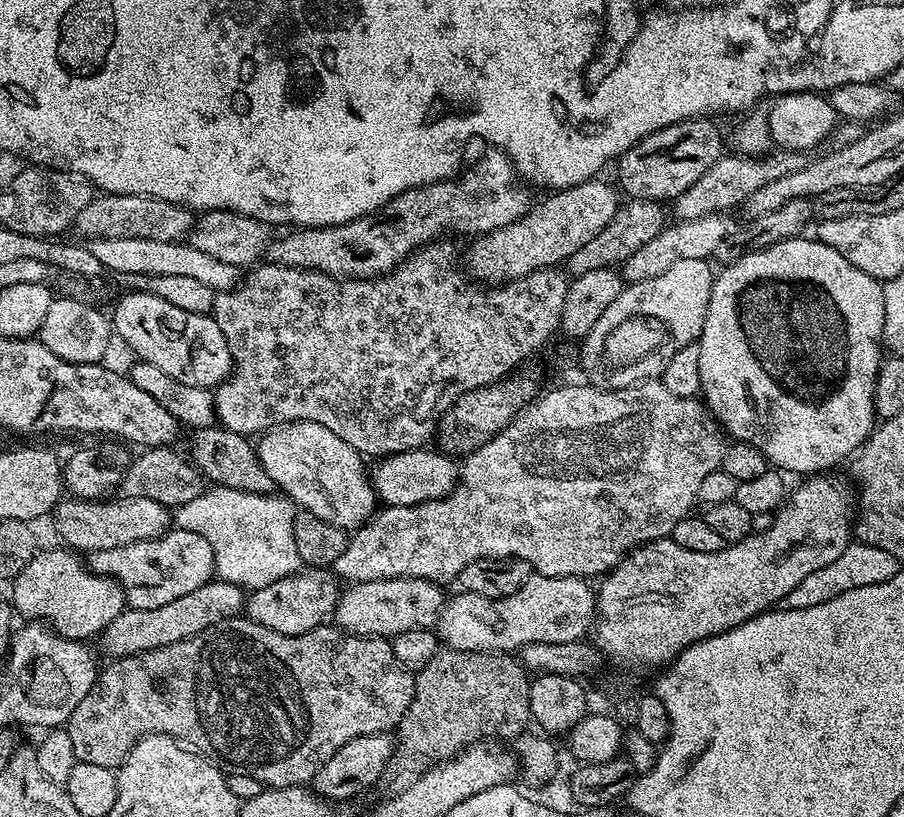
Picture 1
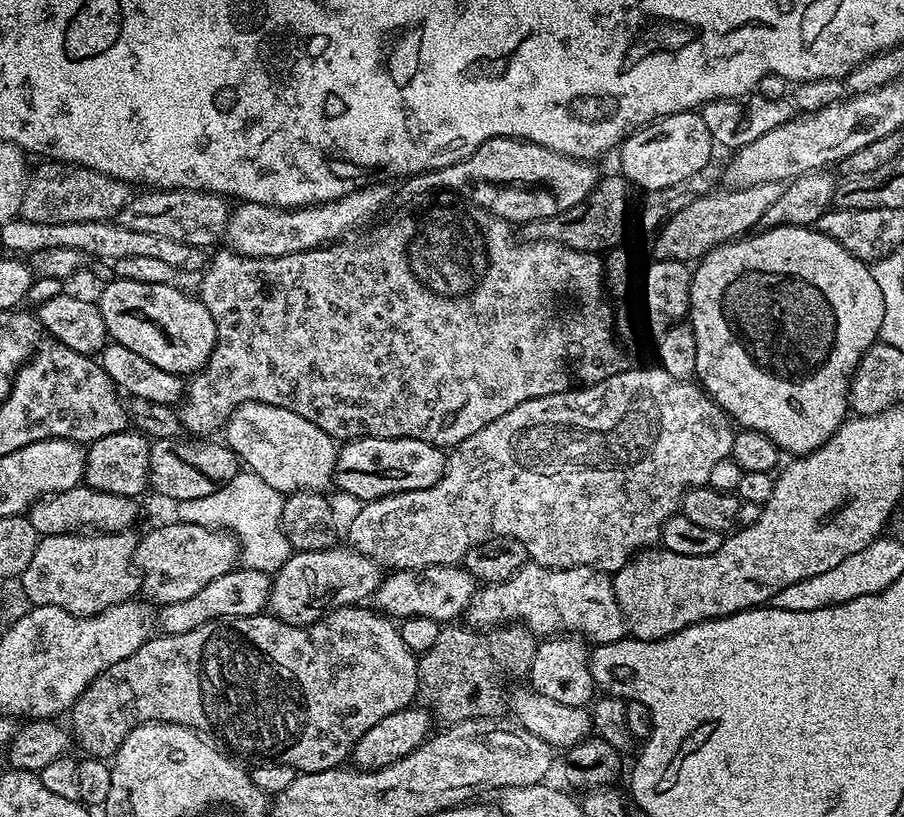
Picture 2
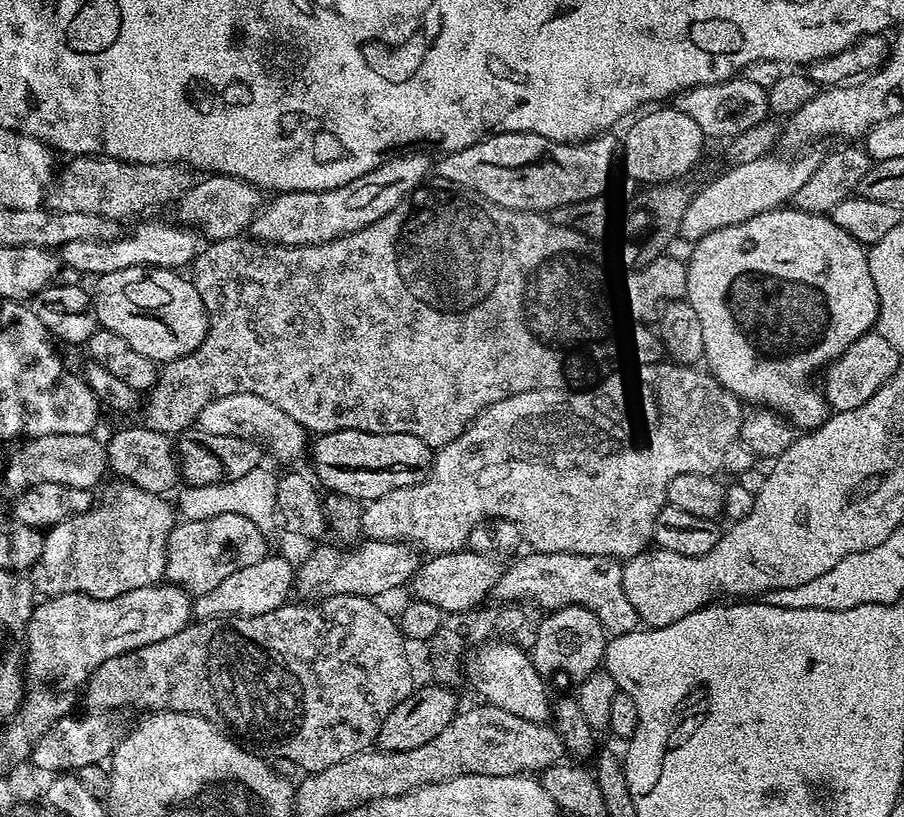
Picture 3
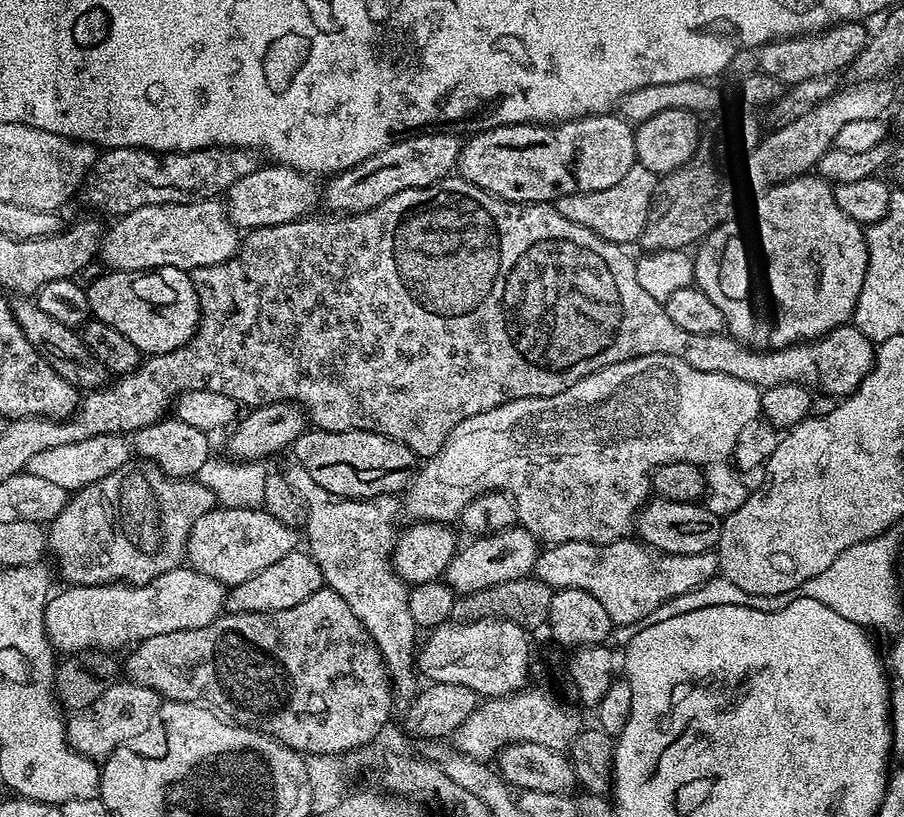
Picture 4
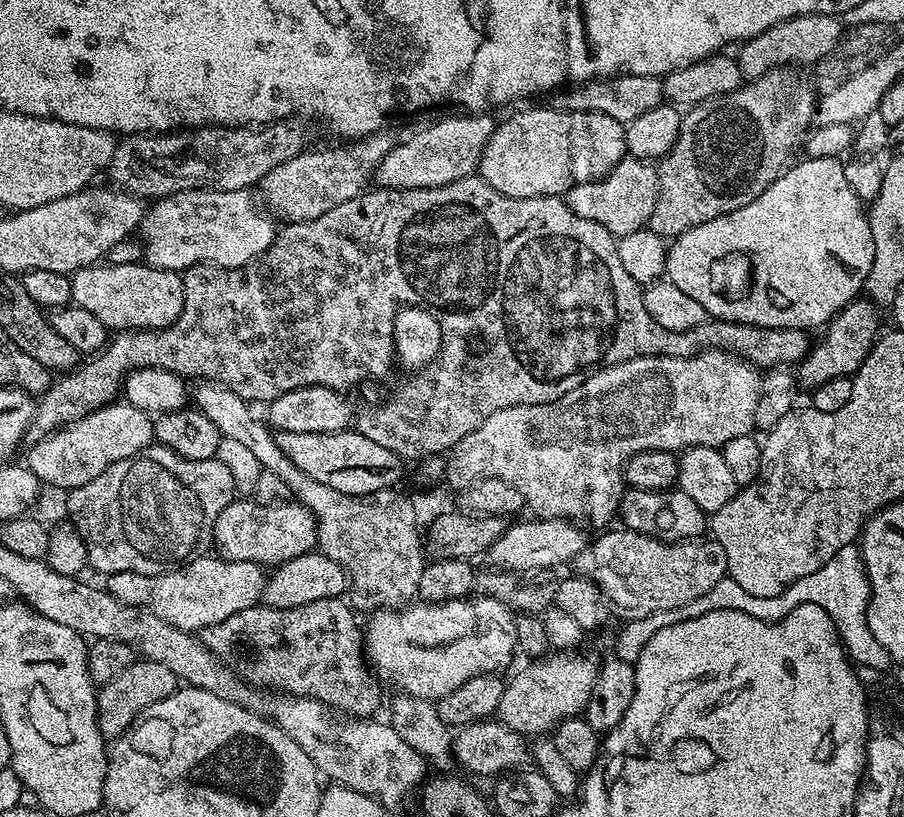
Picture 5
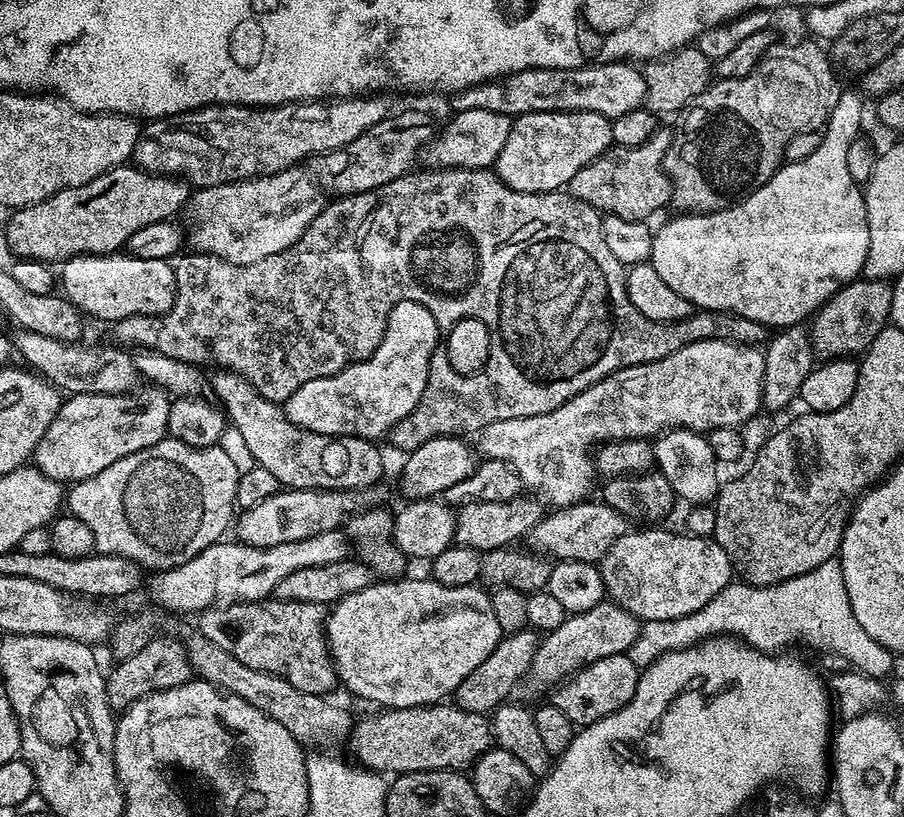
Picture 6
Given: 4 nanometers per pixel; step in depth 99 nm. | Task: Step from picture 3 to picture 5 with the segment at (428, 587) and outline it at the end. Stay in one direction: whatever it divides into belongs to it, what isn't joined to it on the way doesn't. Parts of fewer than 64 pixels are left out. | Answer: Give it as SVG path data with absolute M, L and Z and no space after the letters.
M531 518L522 524L509 523L508 529L496 542L488 547L486 559L492 568L501 568L507 572L531 574L541 570L556 570L559 564L573 561L588 545L589 533L583 532L581 525L569 520L546 520Z

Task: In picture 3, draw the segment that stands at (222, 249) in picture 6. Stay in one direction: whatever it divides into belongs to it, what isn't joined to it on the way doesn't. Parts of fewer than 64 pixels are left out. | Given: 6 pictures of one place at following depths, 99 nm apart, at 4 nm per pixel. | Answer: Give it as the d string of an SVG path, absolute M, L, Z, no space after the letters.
M148 220L132 233L122 234L116 240L91 240L90 242L66 242L58 249L61 265L78 270L85 278L99 278L102 274L114 274L114 270L127 268L170 268L180 270L191 265L202 247L202 240L193 229L179 223L163 224L160 220Z

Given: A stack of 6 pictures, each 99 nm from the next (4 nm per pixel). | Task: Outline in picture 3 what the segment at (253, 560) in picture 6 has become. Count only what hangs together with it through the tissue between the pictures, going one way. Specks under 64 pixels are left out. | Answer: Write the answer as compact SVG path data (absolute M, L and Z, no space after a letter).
M161 582L151 588L130 590L118 598L90 598L86 594L62 594L41 599L32 609L28 627L22 633L22 640L28 643L28 653L23 653L22 664L29 681L40 686L63 686L69 690L87 685L89 676L106 658L118 658L130 650L162 642L170 634L178 634L193 619L193 597L182 588L167 582Z

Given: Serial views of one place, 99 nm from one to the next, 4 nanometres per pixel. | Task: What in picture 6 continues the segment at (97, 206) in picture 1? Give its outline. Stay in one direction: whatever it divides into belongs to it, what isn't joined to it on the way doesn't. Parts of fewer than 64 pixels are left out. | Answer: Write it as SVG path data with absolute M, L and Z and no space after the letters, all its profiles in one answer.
M399 112L370 126L370 130L354 138L354 142L323 152L311 161L312 175L329 197L353 196L386 186L386 182L394 182L394 178L405 175L415 165L412 163L418 160L422 149L436 139L438 128L424 112Z

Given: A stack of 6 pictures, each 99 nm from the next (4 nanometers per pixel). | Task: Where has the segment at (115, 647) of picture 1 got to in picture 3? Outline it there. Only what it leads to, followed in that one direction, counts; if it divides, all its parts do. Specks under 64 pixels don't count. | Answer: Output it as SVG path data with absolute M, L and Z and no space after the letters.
M269 554L262 557L254 566L242 566L214 586L214 590L206 590L206 594L195 597L192 601L192 614L196 620L229 620L231 616L257 616L258 614L270 614L270 610L278 610L283 604L289 603L294 592L294 564L283 560L280 556Z

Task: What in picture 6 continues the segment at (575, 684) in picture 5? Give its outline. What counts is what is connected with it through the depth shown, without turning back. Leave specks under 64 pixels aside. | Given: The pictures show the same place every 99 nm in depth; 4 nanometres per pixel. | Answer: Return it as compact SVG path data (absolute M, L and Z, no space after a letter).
M601 602L585 612L565 615L561 624L553 632L547 633L536 647L531 675L536 676L540 684L555 686L587 664L602 658L625 655L628 648L634 646L634 638L638 638L640 626L641 621L635 616L611 602Z

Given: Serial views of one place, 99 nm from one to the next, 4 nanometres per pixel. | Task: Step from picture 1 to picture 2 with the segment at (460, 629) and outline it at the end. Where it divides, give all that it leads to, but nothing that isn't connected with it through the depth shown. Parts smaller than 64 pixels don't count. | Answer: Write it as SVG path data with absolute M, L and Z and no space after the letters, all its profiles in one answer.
M529 562L506 582L477 587L463 619L467 627L477 630L523 624L540 638L568 633L593 645L618 642L629 635L628 622L614 594L612 576L590 566L544 568Z

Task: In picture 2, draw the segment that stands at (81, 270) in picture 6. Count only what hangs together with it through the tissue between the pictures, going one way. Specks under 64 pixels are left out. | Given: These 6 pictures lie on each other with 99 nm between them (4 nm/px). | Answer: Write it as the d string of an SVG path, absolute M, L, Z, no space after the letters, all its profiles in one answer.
M121 278L105 283L100 290L102 322L106 322L106 330L115 343L178 376L195 374L208 363L216 345L216 327L210 310L195 295L187 296L172 284Z

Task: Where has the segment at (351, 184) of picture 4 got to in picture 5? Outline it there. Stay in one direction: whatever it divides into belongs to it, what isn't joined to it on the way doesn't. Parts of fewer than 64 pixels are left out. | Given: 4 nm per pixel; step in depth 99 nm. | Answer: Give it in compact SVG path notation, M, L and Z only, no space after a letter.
M448 114L445 120L436 120L429 128L413 134L409 140L393 143L390 154L382 158L376 167L374 180L381 188L437 188L446 186L455 180L461 180L473 175L480 167L482 150L486 150L486 142L490 142L492 131L496 128L497 121L491 120L488 114Z

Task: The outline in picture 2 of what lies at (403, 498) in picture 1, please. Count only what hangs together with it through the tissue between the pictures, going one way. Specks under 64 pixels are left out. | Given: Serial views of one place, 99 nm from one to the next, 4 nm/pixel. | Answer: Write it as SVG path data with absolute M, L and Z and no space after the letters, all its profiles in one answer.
M360 436L339 445L334 484L356 502L367 502L399 492L426 490L437 484L445 471L445 449L435 448L430 442L418 442L418 438Z

